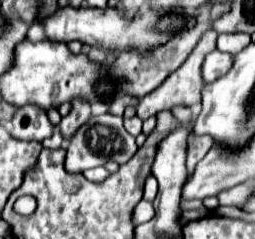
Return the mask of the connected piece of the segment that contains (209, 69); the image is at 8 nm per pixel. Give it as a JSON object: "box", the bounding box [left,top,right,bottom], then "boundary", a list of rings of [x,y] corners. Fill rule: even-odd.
{"box":[203,51,231,83],"boundary":[[[211,51],[205,57],[203,63],[203,81],[211,83],[217,77],[221,77],[223,73],[227,73],[227,69],[231,67],[231,55],[229,53],[221,53],[221,51]]]}

